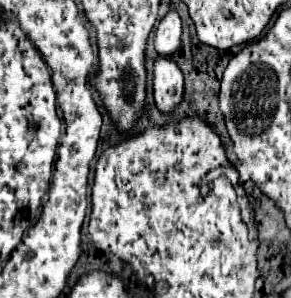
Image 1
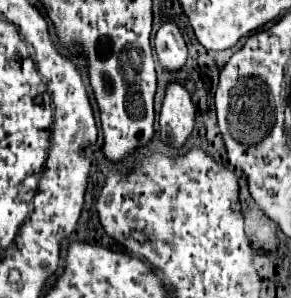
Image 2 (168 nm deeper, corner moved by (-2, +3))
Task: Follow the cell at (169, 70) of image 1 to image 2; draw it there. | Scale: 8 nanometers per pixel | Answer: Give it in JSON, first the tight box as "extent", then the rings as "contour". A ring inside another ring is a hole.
{"extent":[160,82,196,146],"contour":[[[170,82],[166,86],[166,94],[160,108],[162,134],[170,136],[176,146],[182,146],[194,128],[194,116],[196,108],[190,100],[188,90],[178,82]]]}

